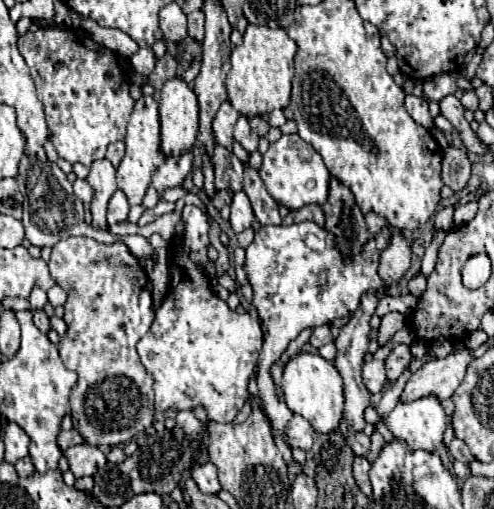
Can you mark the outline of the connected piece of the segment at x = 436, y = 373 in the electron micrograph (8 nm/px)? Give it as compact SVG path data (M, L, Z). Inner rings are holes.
M467 349L461 353L451 353L445 359L427 361L419 371L411 375L403 389L401 399L405 399L405 403L421 399L425 395L437 395L439 401L449 399L453 391L461 385L469 363L471 353Z

